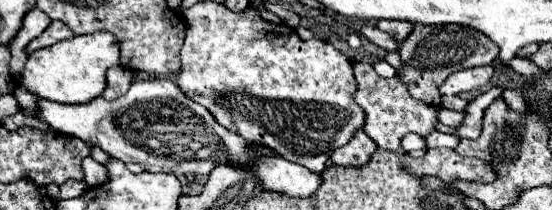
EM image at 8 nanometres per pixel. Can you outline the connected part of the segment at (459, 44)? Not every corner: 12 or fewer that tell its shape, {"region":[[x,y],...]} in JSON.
{"region":[[415,24],[397,78],[439,104],[449,74],[487,66],[499,46],[475,28]]}

